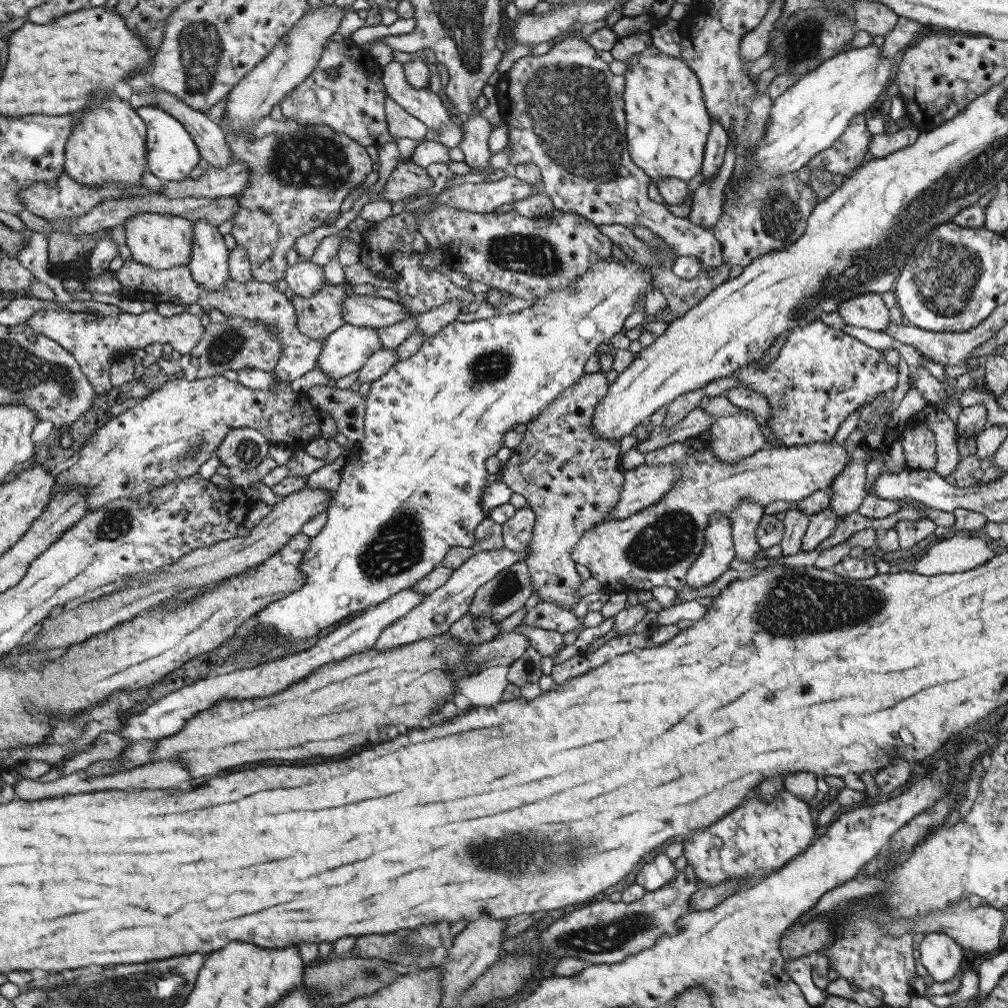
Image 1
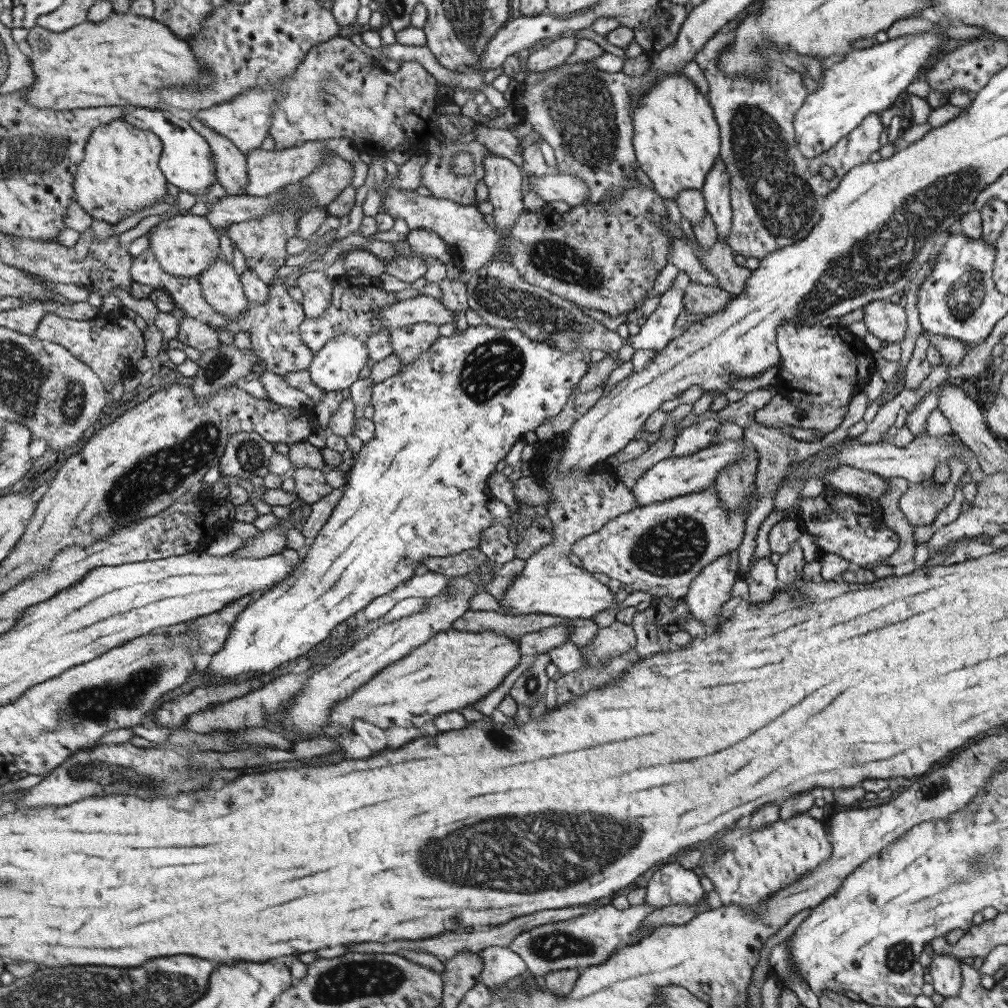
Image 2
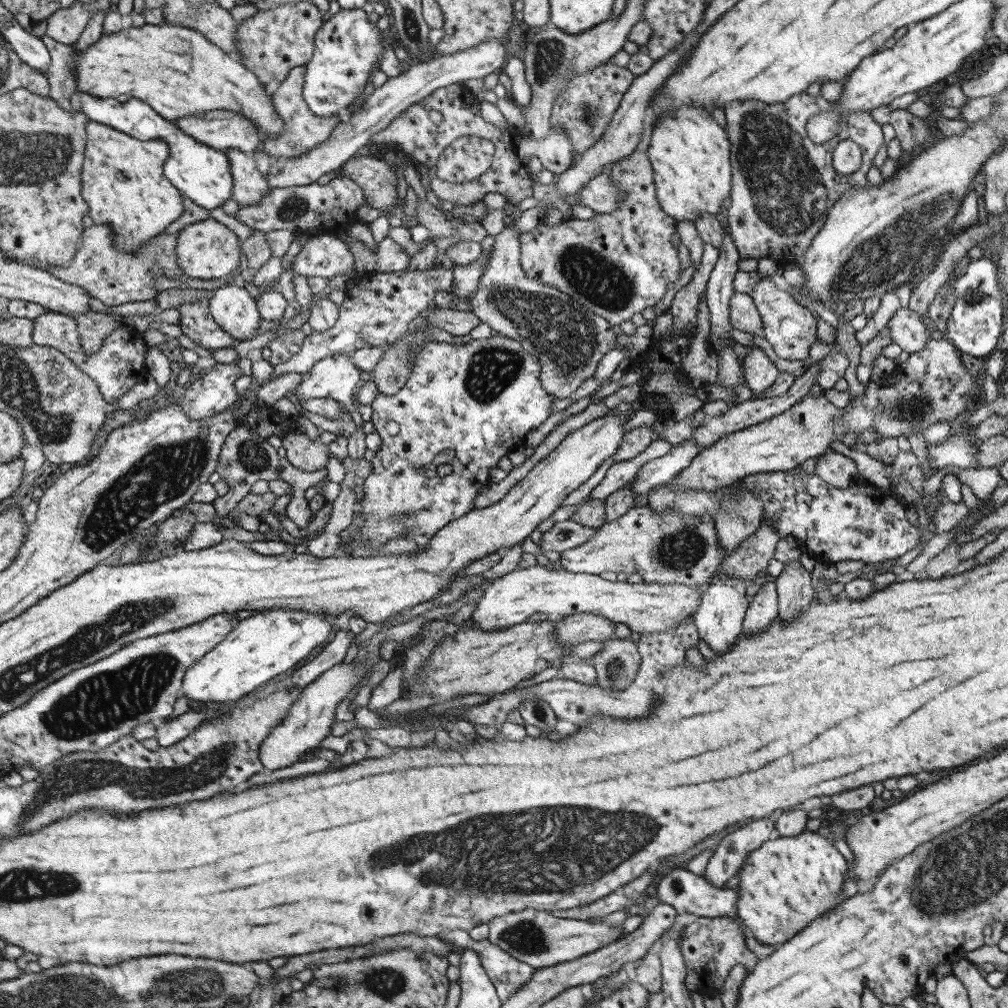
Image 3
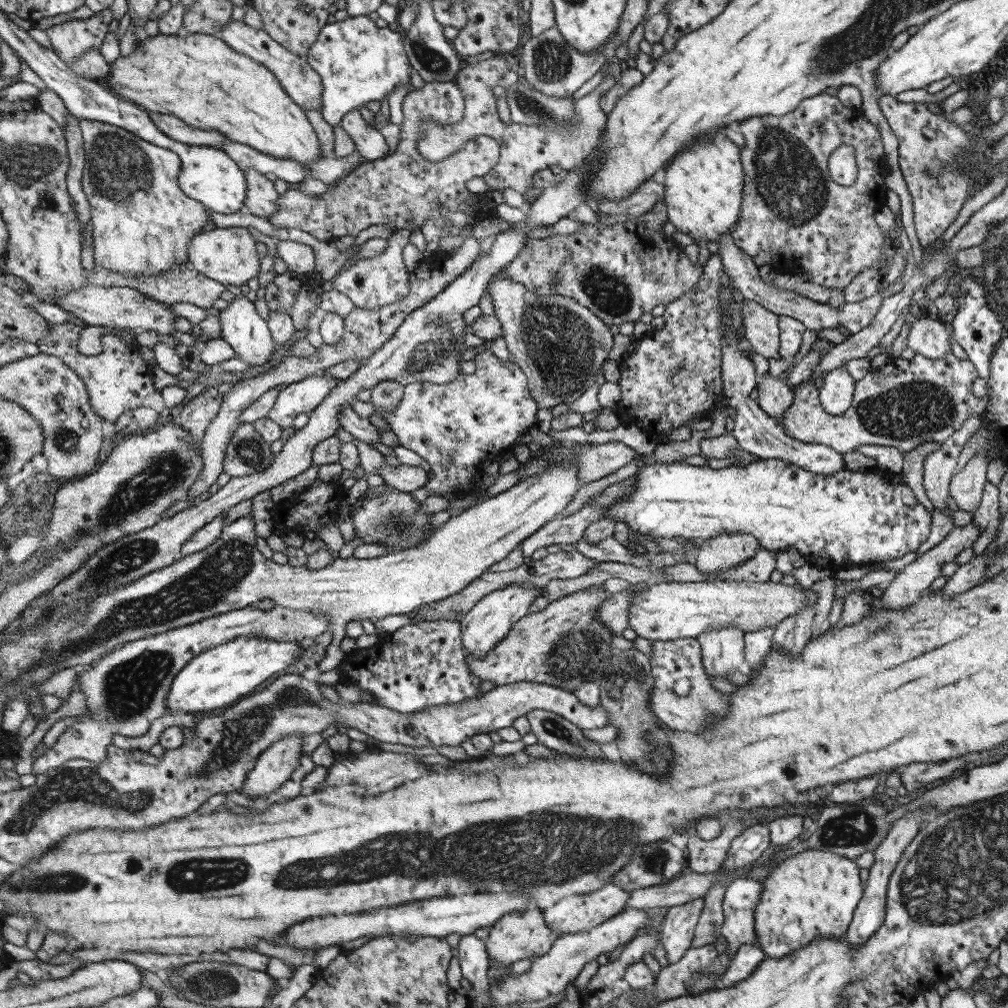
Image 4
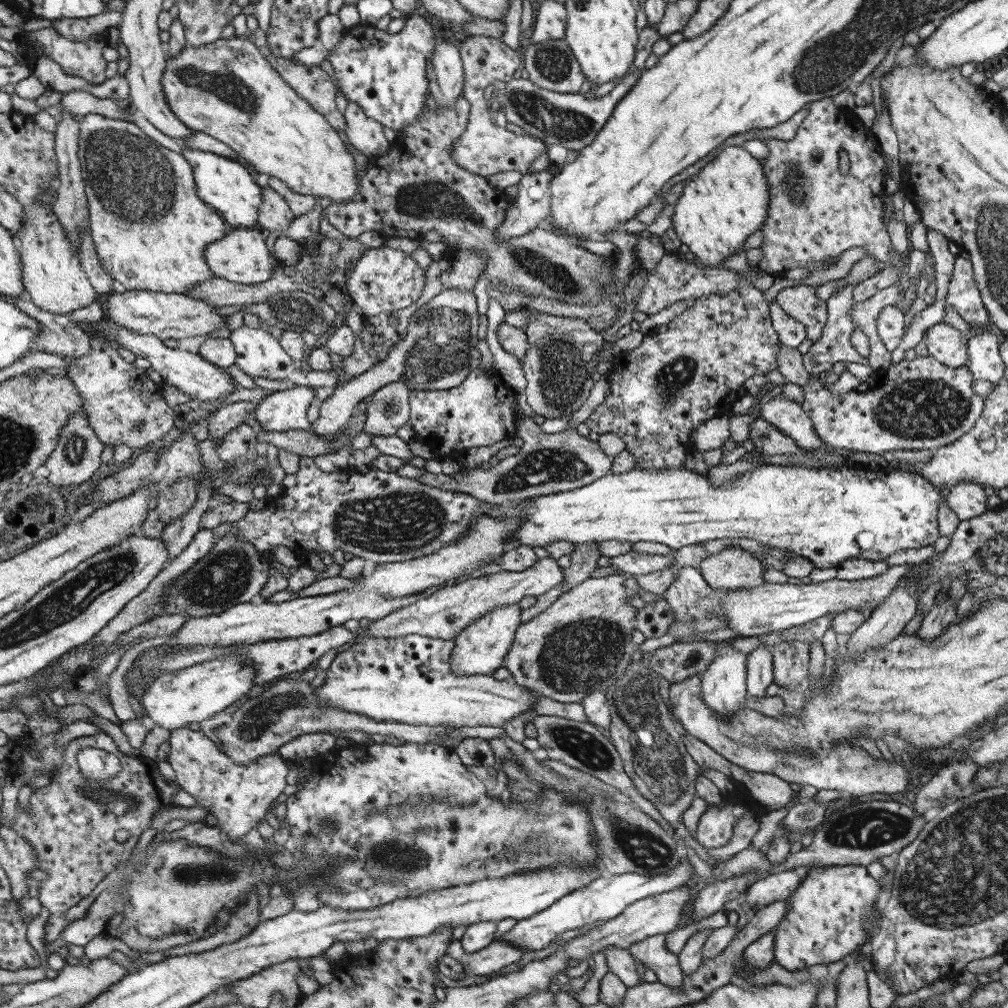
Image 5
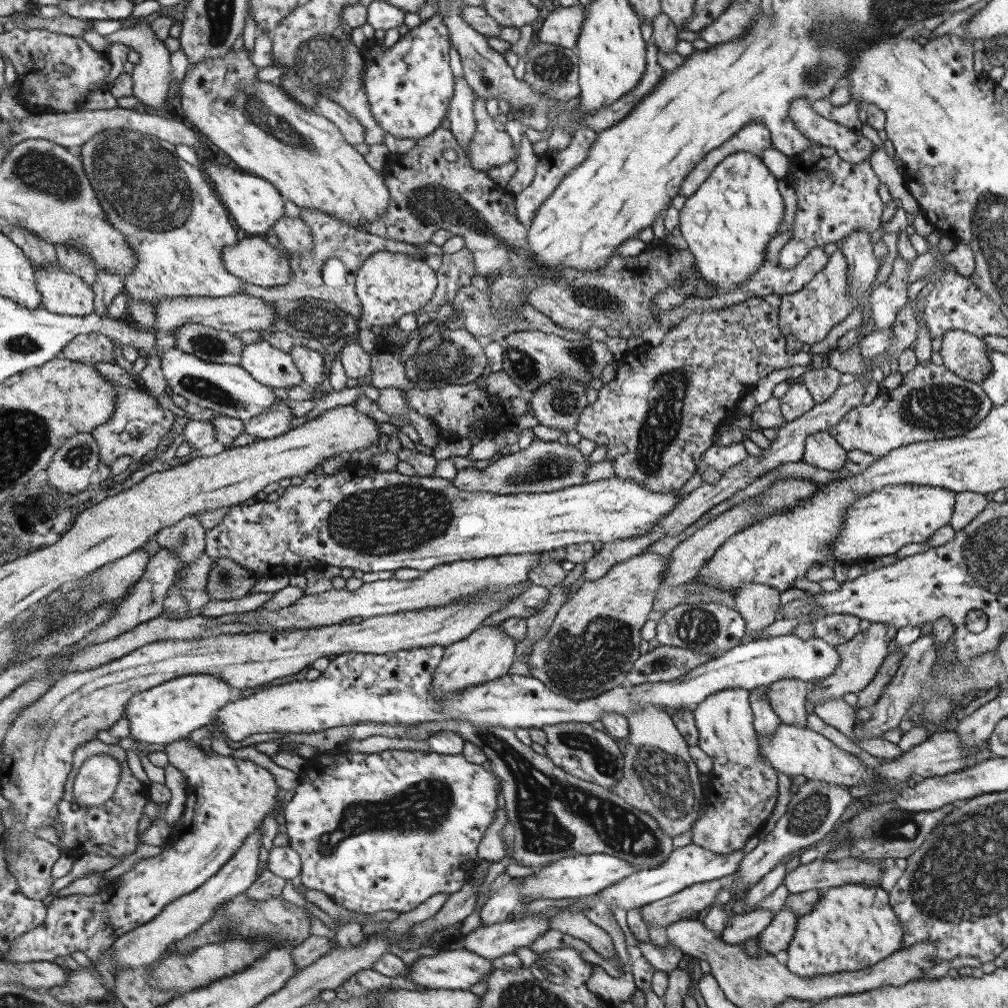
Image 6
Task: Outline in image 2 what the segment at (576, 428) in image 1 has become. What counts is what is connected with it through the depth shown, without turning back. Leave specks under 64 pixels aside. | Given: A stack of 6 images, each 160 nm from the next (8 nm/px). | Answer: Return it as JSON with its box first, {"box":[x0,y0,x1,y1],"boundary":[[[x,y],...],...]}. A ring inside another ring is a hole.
{"box":[497,435,637,619],"boundary":[[[564,435],[554,438],[548,443],[541,444],[536,449],[537,454],[545,454],[545,462],[530,461],[530,476],[536,480],[539,487],[543,487],[549,491],[550,503],[545,507],[546,517],[552,526],[551,542],[538,548],[532,555],[524,560],[524,567],[521,572],[512,580],[512,583],[503,590],[504,598],[497,600],[499,605],[510,610],[509,615],[522,614],[548,614],[551,616],[560,616],[566,619],[589,619],[595,613],[613,608],[618,603],[613,603],[613,595],[607,585],[593,579],[591,574],[583,570],[581,567],[574,566],[567,557],[574,542],[588,534],[597,532],[606,522],[612,518],[619,516],[625,512],[629,512],[637,506],[634,496],[630,490],[627,490],[621,482],[615,471],[611,469],[603,469],[603,462],[593,465],[590,470],[567,473],[566,475],[558,475],[554,469],[554,464],[560,460],[562,447],[564,446]]]}

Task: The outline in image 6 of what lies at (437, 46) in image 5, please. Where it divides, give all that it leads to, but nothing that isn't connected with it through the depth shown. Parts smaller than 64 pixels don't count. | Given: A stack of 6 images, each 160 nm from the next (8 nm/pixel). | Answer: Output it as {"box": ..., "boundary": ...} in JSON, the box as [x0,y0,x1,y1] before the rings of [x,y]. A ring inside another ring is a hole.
{"box":[446,77,476,152],"boundary":[[[453,77],[453,94],[450,96],[449,104],[447,107],[446,118],[449,120],[449,130],[453,133],[453,136],[457,139],[459,146],[466,152],[468,142],[471,140],[475,128],[474,108],[473,101],[476,95],[472,92],[470,86],[464,77]]]}

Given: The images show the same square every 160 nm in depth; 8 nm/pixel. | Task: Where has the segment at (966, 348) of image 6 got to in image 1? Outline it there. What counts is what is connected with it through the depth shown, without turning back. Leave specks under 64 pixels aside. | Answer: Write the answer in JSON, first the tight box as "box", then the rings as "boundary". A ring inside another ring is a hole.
{"box":[834,293,890,332],"boundary":[[[877,293],[855,295],[841,301],[834,311],[839,314],[844,324],[867,328],[873,332],[884,332],[890,323],[889,312]]]}

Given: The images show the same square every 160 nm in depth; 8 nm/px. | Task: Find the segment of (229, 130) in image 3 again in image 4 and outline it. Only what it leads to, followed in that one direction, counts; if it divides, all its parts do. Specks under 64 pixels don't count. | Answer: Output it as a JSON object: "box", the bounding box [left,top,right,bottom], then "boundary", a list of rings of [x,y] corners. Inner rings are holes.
{"box":[147,110,229,149],"boundary":[[[150,110],[147,112],[155,126],[158,126],[163,134],[177,142],[187,143],[191,146],[208,146],[215,149],[220,144],[229,141],[227,137],[224,137],[224,134],[216,130],[203,130],[189,126],[173,115],[151,112]]]}

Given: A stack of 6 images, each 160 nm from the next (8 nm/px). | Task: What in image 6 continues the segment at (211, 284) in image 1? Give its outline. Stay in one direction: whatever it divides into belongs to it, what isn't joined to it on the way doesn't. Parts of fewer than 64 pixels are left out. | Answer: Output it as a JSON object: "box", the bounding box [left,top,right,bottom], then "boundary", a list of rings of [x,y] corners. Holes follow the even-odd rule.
{"box":[238,340,300,389],"boundary":[[[265,340],[245,344],[238,365],[269,388],[287,389],[300,380],[300,373],[288,354],[273,348]]]}

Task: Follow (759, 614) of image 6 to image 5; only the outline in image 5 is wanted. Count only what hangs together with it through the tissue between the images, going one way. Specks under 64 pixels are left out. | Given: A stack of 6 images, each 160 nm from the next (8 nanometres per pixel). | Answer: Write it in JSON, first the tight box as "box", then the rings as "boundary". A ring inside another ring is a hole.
{"box":[698,546,764,592],"boundary":[[[727,546],[705,557],[698,566],[702,579],[715,592],[753,589],[764,583],[762,566],[754,555],[738,546]]]}

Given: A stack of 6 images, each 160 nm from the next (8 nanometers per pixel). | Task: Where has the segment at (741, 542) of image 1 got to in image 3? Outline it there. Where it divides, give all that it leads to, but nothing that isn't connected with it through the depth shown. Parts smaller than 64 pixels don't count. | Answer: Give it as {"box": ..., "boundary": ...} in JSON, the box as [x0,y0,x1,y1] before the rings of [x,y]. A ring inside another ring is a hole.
{"box":[742,582,778,635],"boundary":[[[774,582],[760,586],[751,596],[742,618],[742,632],[746,635],[762,631],[778,616],[778,602]]]}

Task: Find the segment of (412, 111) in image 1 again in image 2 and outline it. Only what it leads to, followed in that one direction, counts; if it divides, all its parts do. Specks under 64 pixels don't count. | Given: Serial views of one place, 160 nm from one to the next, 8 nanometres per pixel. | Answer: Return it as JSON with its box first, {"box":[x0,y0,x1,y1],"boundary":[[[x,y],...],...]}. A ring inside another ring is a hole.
{"box":[472,123,523,168],"boundary":[[[481,123],[475,124],[472,127],[472,131],[474,132],[476,142],[483,145],[488,152],[501,158],[508,158],[520,168],[523,148],[520,151],[516,149],[518,142],[511,131],[507,129],[489,128],[481,125]]]}

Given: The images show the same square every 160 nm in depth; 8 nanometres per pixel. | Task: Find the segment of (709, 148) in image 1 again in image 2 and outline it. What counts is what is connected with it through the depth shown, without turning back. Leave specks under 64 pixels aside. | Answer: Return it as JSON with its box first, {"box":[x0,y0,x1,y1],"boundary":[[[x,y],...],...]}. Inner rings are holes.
{"box":[701,158,731,244],"boundary":[[[719,158],[710,166],[710,171],[704,176],[701,191],[704,198],[704,206],[709,214],[711,221],[715,224],[717,232],[716,240],[725,244],[727,232],[731,228],[731,208],[728,195],[729,188],[728,176]]]}

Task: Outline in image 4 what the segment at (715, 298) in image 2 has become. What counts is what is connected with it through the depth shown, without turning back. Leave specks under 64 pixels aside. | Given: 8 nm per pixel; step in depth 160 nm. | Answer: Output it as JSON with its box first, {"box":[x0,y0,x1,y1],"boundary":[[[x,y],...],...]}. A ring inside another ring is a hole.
{"box":[740,299,782,360],"boundary":[[[741,299],[740,304],[742,324],[751,351],[764,359],[782,360],[778,352],[778,315],[749,299]]]}

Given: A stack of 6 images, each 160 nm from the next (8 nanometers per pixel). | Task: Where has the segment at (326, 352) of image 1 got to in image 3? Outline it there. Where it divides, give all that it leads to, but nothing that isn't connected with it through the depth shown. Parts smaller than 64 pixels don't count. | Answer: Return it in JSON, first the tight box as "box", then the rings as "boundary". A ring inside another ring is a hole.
{"box":[292,353,364,427],"boundary":[[[339,353],[326,356],[302,374],[302,382],[292,394],[299,401],[308,398],[332,398],[349,411],[355,427],[361,426],[364,421],[351,405],[351,392],[359,382],[359,372],[349,355]]]}

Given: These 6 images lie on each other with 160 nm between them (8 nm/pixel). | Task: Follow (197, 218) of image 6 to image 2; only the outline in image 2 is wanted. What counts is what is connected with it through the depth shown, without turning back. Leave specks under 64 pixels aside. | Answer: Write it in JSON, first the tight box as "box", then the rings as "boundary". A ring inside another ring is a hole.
{"box":[74,119,166,225],"boundary":[[[123,119],[99,125],[92,131],[84,161],[74,182],[78,204],[97,220],[116,225],[144,208],[163,202],[166,179],[159,167],[162,141],[148,130],[139,130]]]}

